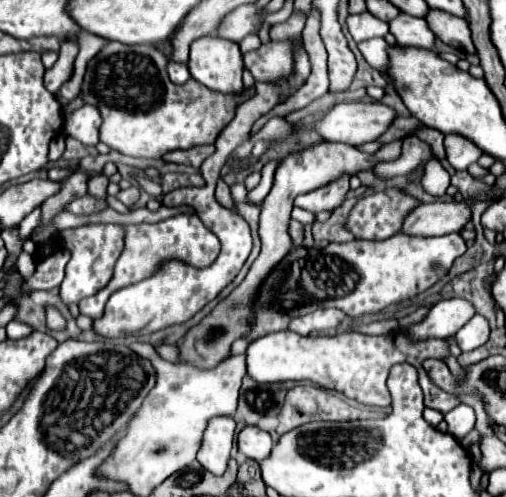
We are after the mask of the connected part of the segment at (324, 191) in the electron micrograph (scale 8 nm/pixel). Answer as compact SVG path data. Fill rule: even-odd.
M341 174L333 182L311 190L307 194L301 194L295 198L295 206L309 210L309 212L321 212L321 210L335 210L343 204L345 192L349 190L349 174Z

